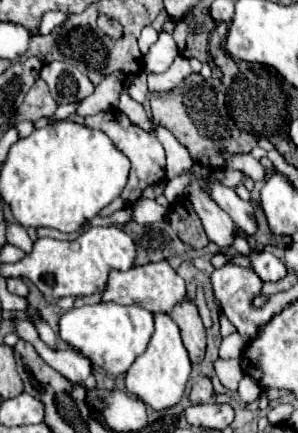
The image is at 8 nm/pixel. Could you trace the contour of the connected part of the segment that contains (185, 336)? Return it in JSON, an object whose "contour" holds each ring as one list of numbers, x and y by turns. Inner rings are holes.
{"contour":[[182,299,176,303,170,317,180,327,182,341,184,341,184,347,188,349,192,363,202,361,204,351,206,351,206,329,202,325,202,319,200,319,196,305,190,299]]}

